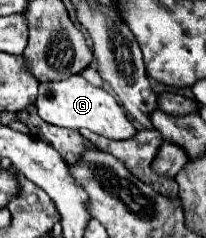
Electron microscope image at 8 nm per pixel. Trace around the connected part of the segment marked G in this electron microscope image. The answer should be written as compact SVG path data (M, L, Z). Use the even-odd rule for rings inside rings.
M73 75L63 81L41 83L35 107L37 107L37 113L41 115L41 119L51 125L59 125L59 127L75 129L75 131L85 127L97 135L103 135L103 137L109 137L115 141L129 139L135 135L135 127L131 125L125 109L121 109L121 105L115 101L115 97L109 95L105 89L91 85L81 75Z

